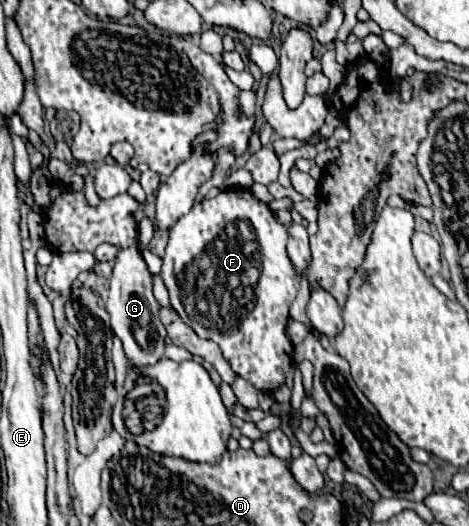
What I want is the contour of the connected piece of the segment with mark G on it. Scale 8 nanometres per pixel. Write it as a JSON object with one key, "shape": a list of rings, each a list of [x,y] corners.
{"shape":[[[135,247],[121,249],[113,265],[107,311],[111,315],[113,333],[121,339],[127,363],[131,367],[155,365],[163,357],[167,331],[163,329],[163,323],[159,321],[159,309],[161,305],[153,297],[153,281],[151,281],[151,275],[147,271],[143,257],[139,255]]]}

